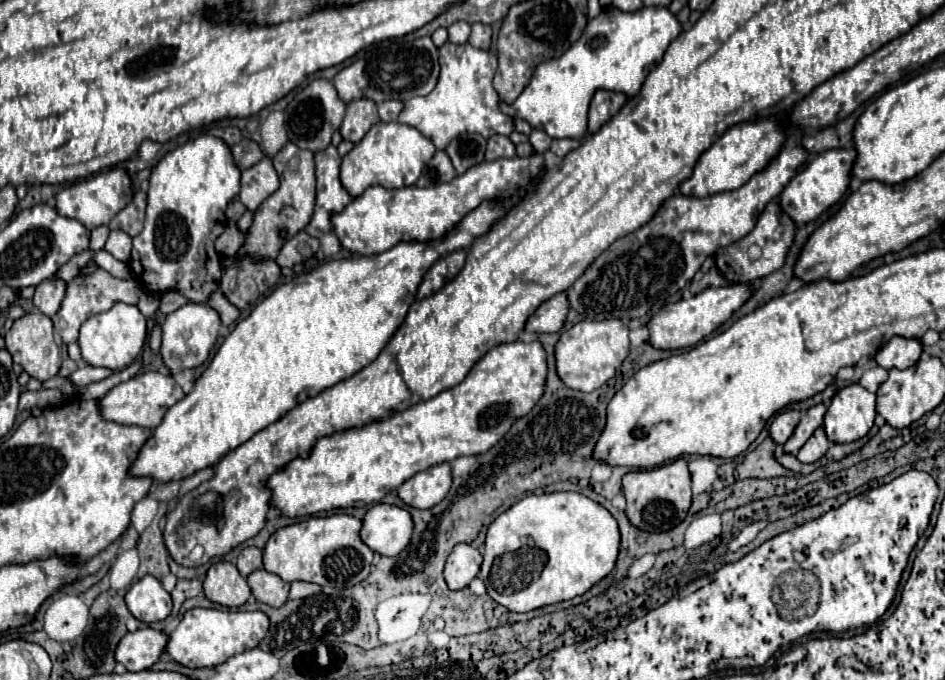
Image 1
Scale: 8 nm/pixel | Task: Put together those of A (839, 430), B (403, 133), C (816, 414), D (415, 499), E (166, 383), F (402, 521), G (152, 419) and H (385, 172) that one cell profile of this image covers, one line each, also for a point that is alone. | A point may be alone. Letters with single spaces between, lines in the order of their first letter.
A
B H
C
D
E G
F

